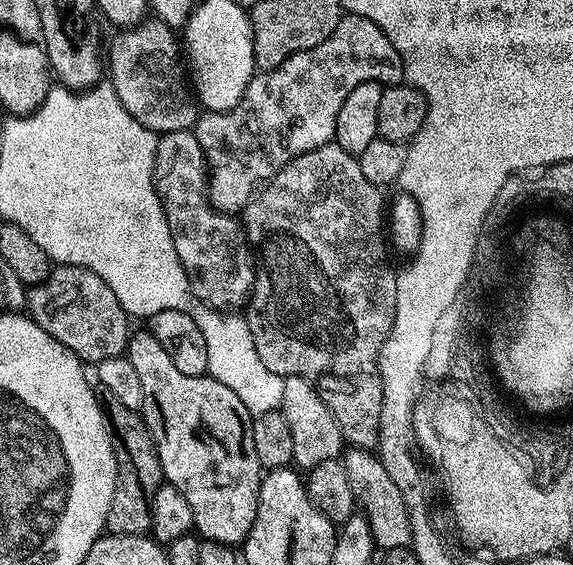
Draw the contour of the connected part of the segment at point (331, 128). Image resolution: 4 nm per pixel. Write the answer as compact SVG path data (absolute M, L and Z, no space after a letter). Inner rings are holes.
M345 14L341 16L338 26L334 30L334 34L330 34L330 38L326 38L326 42L322 42L310 50L302 50L298 54L286 58L286 62L282 62L282 66L271 68L268 72L257 71L246 86L244 97L236 106L228 112L205 111L197 119L194 125L194 131L198 138L198 146L202 146L204 157L208 159L208 171L210 173L208 182L209 200L212 201L214 207L220 212L227 212L229 214L239 213L251 202L253 196L268 181L273 180L291 160L298 158L302 154L306 154L310 150L318 150L318 146L333 143L336 134L336 123L338 122L338 110L342 110L342 102L346 102L346 97L358 86L362 86L362 82L378 82L381 86L391 86L401 83L404 79L404 58L402 53L396 49L396 44L390 42L390 38L386 34L382 34L382 30L378 26L374 26L374 22L370 18L366 18L362 14Z

